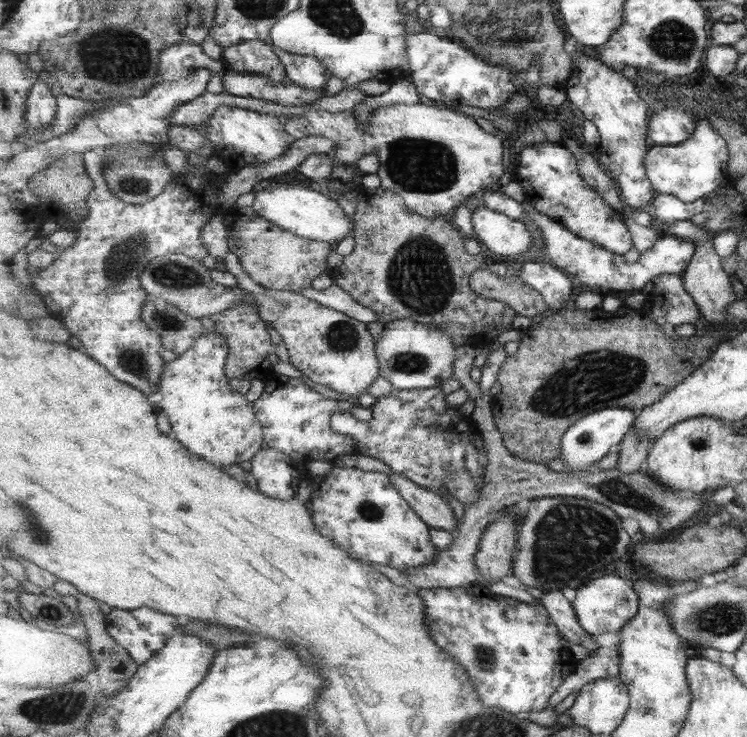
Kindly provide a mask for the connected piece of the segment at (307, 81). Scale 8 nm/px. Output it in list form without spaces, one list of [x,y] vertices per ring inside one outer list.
[[[276,47],[275,51],[286,66],[288,78],[303,88],[323,88],[334,76],[316,56],[291,54],[281,47]]]

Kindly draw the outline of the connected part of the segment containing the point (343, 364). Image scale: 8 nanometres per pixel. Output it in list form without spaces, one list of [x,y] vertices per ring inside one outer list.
[[[220,210],[214,212],[208,223],[204,224],[202,236],[205,246],[209,249],[211,256],[224,258],[225,267],[238,280],[237,287],[247,290],[253,296],[261,320],[271,324],[287,345],[291,356],[290,364],[311,381],[338,392],[342,400],[352,400],[353,396],[367,393],[371,384],[380,375],[380,358],[376,353],[376,340],[367,329],[367,324],[336,309],[321,305],[318,301],[298,292],[275,291],[254,281],[240,263],[240,258],[231,252],[228,243],[229,225],[226,223],[226,218],[226,212]]]

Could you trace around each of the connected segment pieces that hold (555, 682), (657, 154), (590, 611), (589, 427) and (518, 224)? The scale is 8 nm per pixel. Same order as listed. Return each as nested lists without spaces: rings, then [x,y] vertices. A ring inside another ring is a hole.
[[[435,588],[435,589],[420,589],[419,593],[424,600],[426,620],[430,626],[430,632],[432,632],[433,640],[444,648],[444,651],[452,656],[472,677],[472,681],[476,684],[476,691],[480,693],[480,699],[484,701],[487,706],[491,708],[502,708],[507,712],[513,714],[523,715],[531,711],[545,710],[548,708],[549,699],[555,696],[558,688],[566,681],[566,678],[576,671],[577,661],[573,659],[573,656],[568,651],[569,642],[563,637],[560,637],[560,629],[553,622],[550,614],[544,610],[543,606],[535,607],[527,602],[520,602],[515,598],[502,596],[502,600],[498,598],[488,598],[487,596],[475,596],[470,593],[466,588]]]
[[[709,116],[700,119],[696,131],[689,140],[676,145],[654,144],[645,159],[646,173],[656,191],[672,194],[685,202],[714,196],[723,182],[729,182],[730,148],[728,141],[712,125]]]
[[[615,574],[594,576],[589,584],[577,590],[572,602],[581,626],[595,636],[603,632],[619,633],[640,611],[640,596],[635,589],[633,582]]]
[[[625,407],[605,408],[597,412],[590,412],[573,424],[572,428],[563,436],[562,455],[567,463],[567,471],[593,471],[599,472],[597,467],[591,467],[595,462],[605,458],[609,452],[618,448],[628,433],[633,430],[637,415],[633,409]]]
[[[472,203],[472,221],[476,238],[488,249],[499,255],[510,256],[515,260],[517,256],[525,259],[532,258],[531,246],[535,238],[525,227],[523,221],[507,216],[505,213]]]

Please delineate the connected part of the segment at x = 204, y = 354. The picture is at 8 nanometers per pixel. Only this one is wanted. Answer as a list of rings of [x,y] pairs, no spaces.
[[[210,333],[201,337],[195,346],[178,356],[175,360],[165,362],[165,369],[160,382],[160,392],[163,396],[158,409],[164,412],[172,426],[176,440],[184,444],[193,454],[208,460],[217,468],[227,468],[233,464],[239,465],[252,458],[263,448],[264,429],[257,418],[254,405],[249,402],[245,393],[232,387],[225,364],[229,360],[229,345],[225,337]]]

